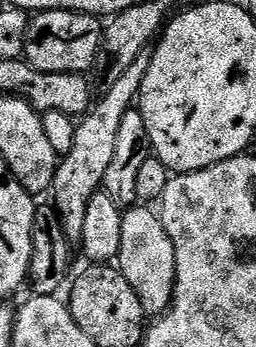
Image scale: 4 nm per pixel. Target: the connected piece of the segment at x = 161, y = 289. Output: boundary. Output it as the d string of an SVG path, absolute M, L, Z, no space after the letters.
M137 203L126 208L121 218L123 235L115 258L116 268L120 269L131 287L135 287L135 295L139 295L139 303L143 303L146 314L160 315L173 304L177 282L175 243L171 243L171 235L167 235L167 227L163 227L161 214L156 208Z

